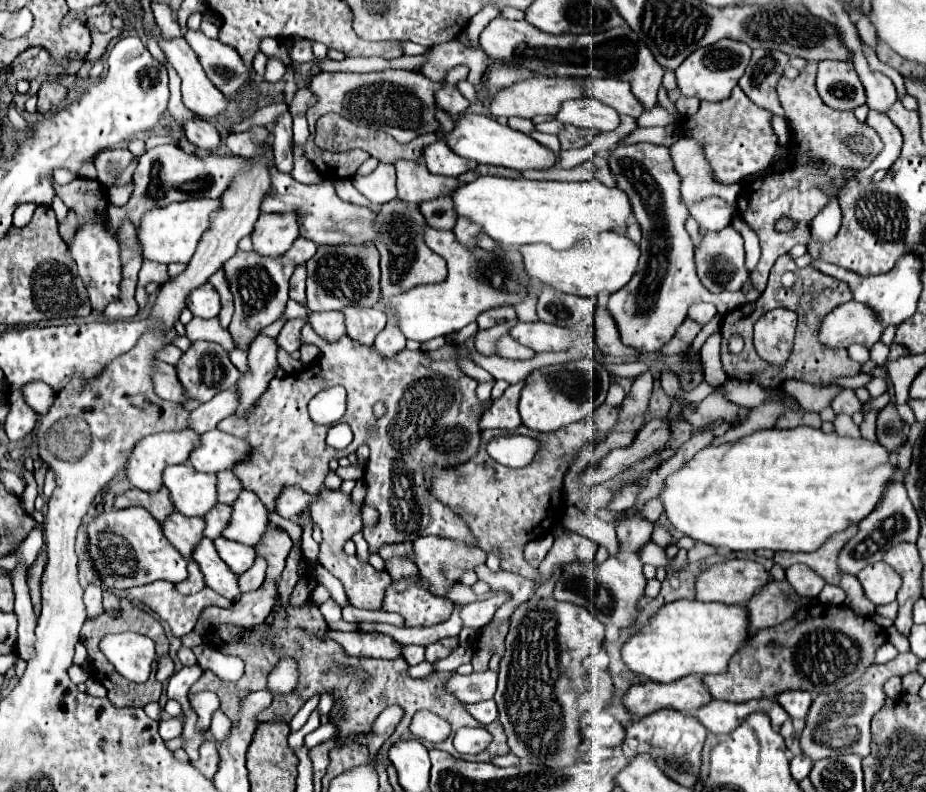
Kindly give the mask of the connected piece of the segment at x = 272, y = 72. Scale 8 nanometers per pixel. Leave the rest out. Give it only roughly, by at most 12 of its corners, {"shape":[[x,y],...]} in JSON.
{"shape":[[269,58],[265,80],[277,82],[285,74],[285,64]]}

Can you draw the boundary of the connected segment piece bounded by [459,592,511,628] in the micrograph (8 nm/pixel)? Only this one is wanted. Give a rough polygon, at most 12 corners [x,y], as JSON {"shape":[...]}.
{"shape":[[495,594],[461,608],[463,628],[485,626],[511,594]]}

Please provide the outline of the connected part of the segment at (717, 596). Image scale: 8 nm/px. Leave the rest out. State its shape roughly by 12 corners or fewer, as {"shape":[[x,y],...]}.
{"shape":[[753,560],[715,564],[697,600],[747,604],[771,574]]}

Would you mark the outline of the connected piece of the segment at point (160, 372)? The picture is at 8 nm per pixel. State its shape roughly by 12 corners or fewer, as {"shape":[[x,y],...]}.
{"shape":[[157,362],[155,392],[163,400],[189,404],[183,398],[175,366]]}

